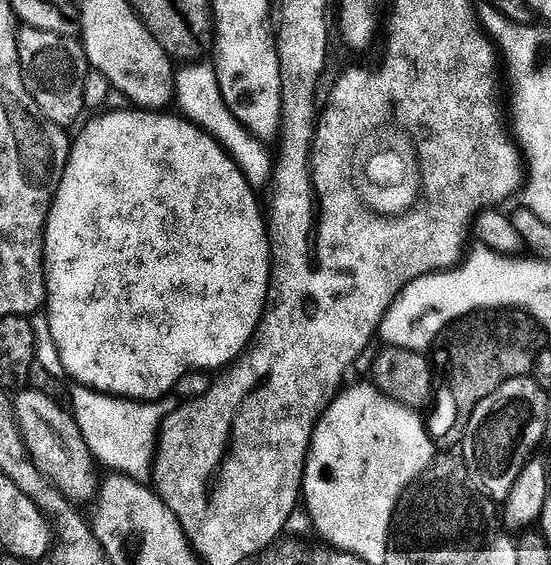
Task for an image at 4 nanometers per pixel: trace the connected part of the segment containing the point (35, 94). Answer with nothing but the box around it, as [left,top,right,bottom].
[17,26,89,130]

